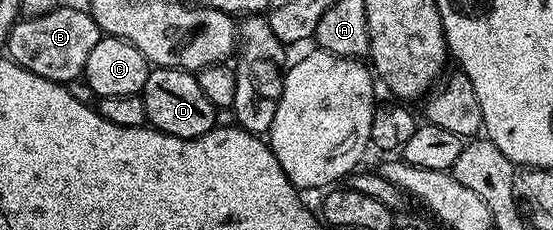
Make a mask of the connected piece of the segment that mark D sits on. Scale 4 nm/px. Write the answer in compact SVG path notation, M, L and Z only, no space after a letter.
M153 67L140 97L147 109L148 126L154 131L162 131L171 137L194 139L213 130L218 122L218 108L213 107L211 101L207 101L203 89L199 89L196 74L192 71L174 67Z

